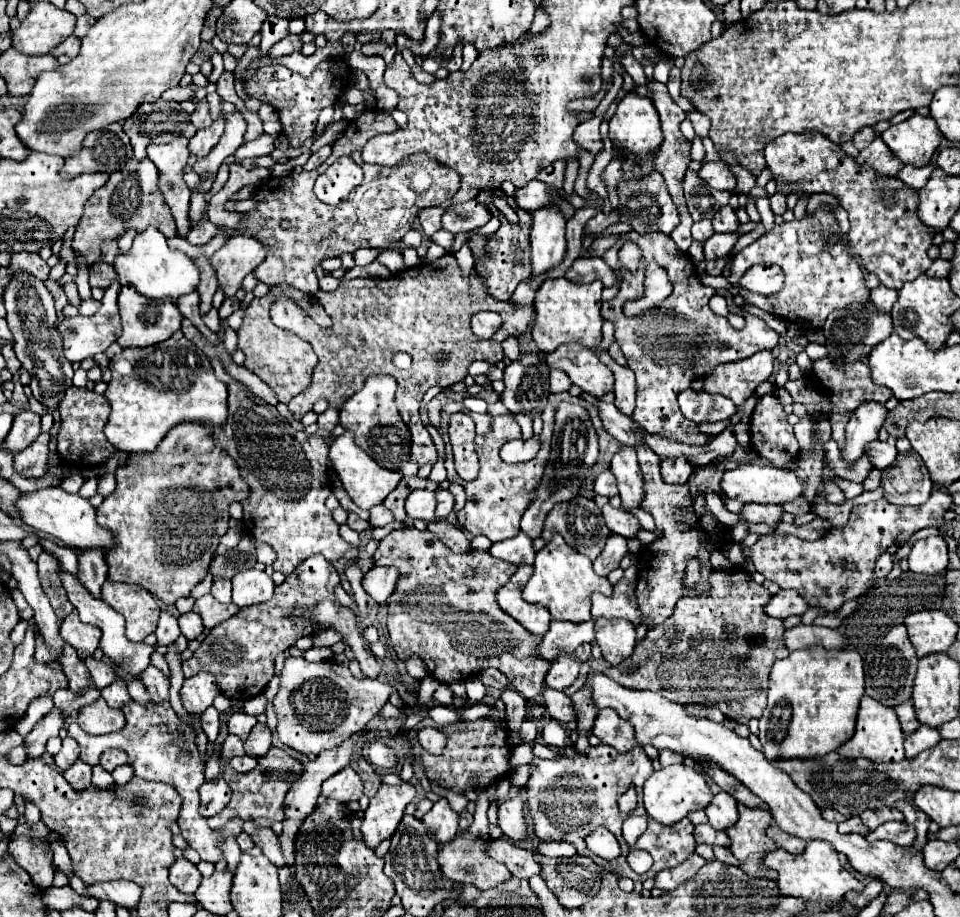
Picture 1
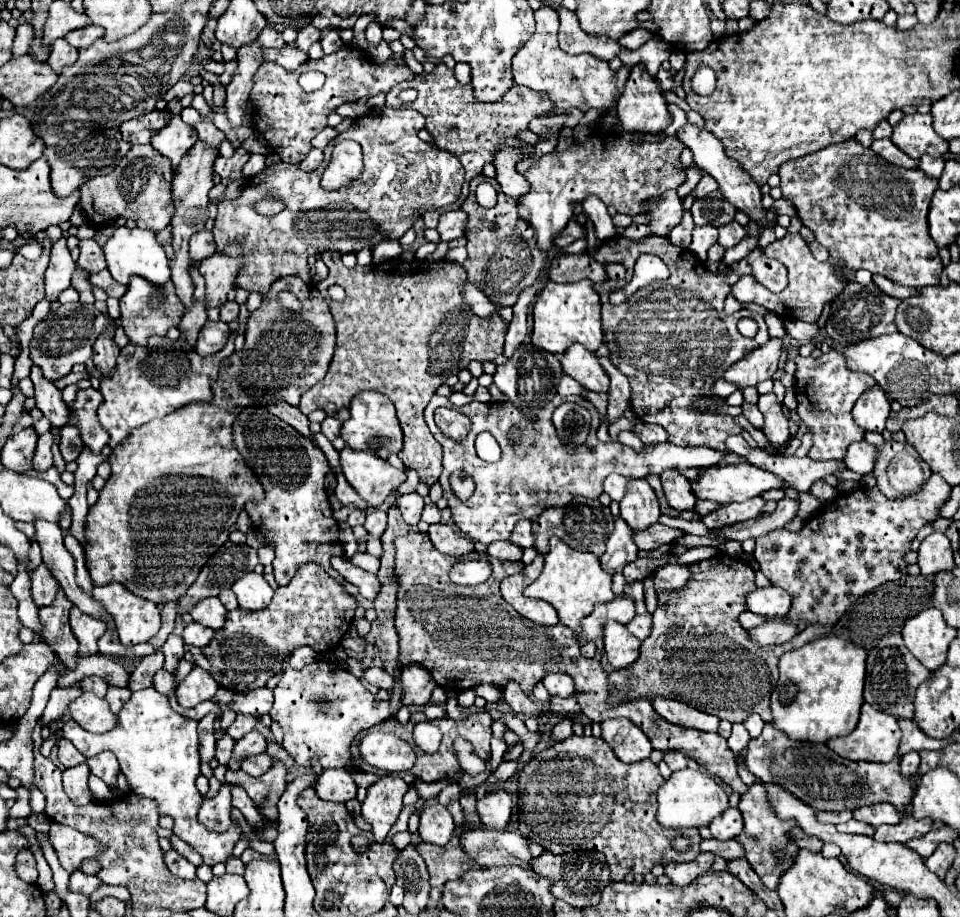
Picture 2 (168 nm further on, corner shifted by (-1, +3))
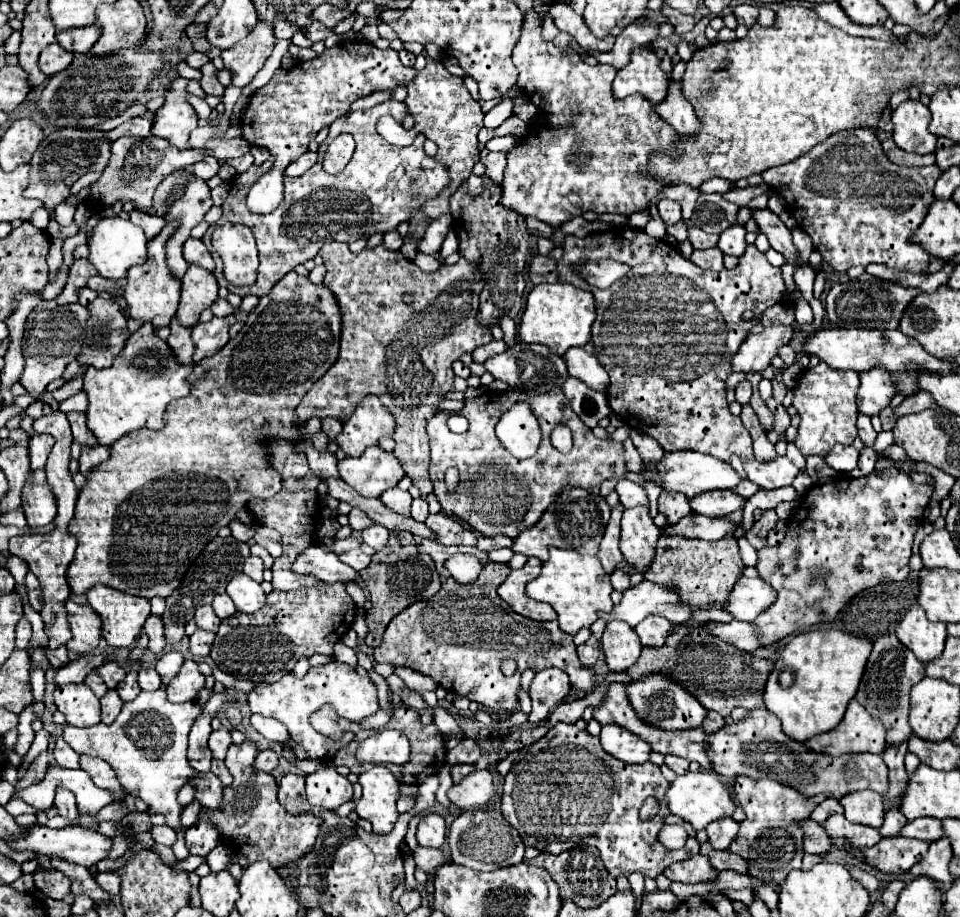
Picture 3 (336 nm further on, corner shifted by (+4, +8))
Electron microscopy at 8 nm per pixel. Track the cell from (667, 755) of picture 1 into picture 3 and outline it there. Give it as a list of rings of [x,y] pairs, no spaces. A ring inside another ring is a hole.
[[[666,755],[664,757],[664,763],[676,773],[676,775],[682,775],[688,771],[688,761],[686,759],[680,759],[680,757],[674,757],[674,755]]]

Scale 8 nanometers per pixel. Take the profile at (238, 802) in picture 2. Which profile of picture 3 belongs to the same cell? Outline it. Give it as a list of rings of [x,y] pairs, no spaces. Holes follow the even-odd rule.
[[[212,759],[212,773],[222,781],[222,785],[224,787],[228,787],[230,783],[232,783],[232,775],[230,775],[230,771],[226,769],[226,765],[224,765],[224,761],[218,761],[218,759]]]

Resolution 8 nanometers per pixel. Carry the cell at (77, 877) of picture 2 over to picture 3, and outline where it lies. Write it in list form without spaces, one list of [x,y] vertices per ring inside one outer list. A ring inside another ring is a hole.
[[[40,869],[34,873],[34,883],[52,899],[64,899],[70,893],[70,879],[66,879],[60,871]]]

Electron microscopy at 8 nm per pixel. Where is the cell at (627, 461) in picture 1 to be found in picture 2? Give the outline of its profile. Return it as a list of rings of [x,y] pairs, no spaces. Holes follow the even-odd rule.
[[[645,478],[629,480],[627,496],[621,500],[621,518],[635,530],[643,532],[659,520],[659,502]]]

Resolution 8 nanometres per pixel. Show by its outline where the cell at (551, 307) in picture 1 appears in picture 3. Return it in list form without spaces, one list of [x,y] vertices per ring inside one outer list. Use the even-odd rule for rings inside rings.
[[[560,281],[554,285],[536,285],[528,295],[518,333],[524,343],[540,343],[550,347],[552,353],[564,355],[568,347],[584,347],[590,341],[594,319],[596,309],[590,291]]]

